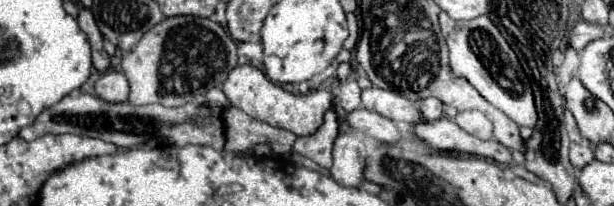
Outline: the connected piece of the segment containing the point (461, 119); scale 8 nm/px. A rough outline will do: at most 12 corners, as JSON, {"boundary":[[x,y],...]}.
{"boundary":[[459,111],[453,121],[479,139],[491,139],[481,111]]}

